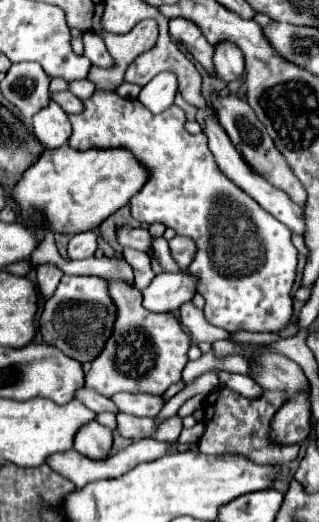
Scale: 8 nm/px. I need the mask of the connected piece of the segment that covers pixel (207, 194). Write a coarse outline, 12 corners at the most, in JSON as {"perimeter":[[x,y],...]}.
{"perimeter":[[96,89],[74,149],[150,169],[140,223],[196,243],[184,269],[230,333],[292,321],[290,229],[222,175],[176,105]]}

